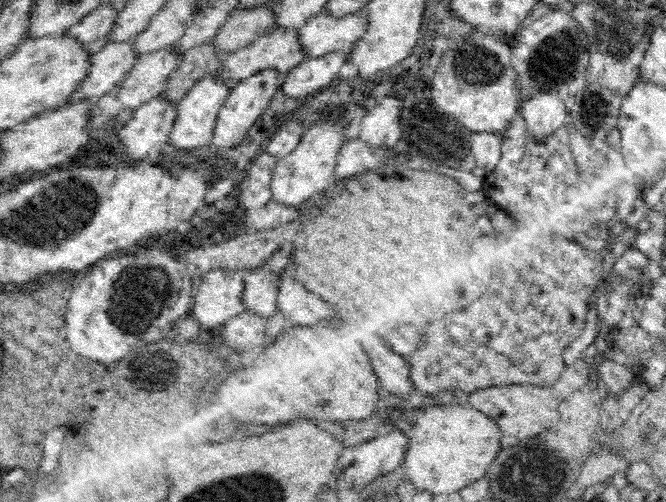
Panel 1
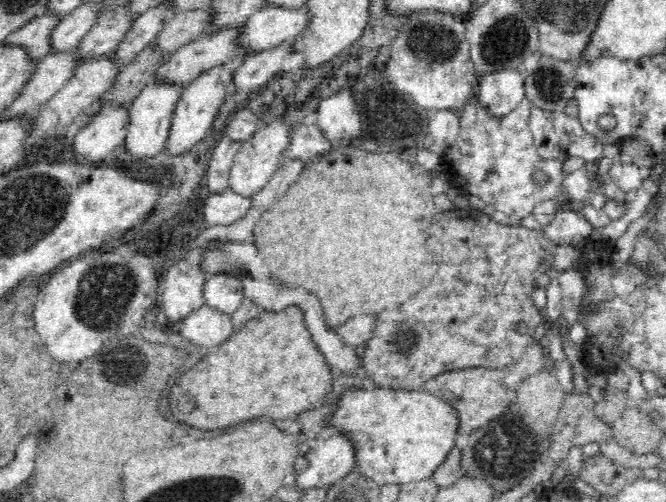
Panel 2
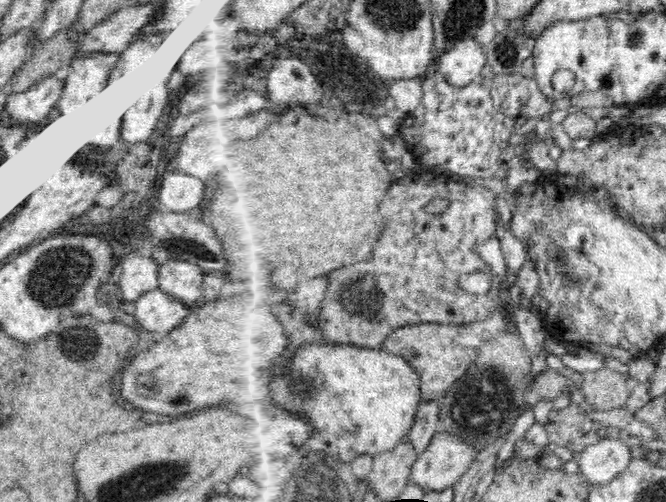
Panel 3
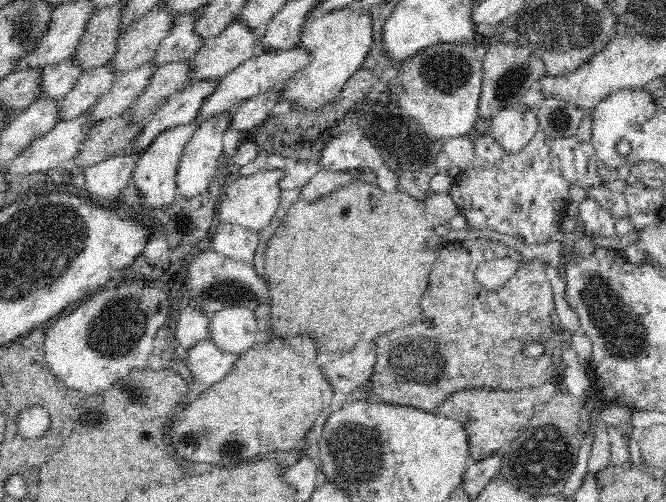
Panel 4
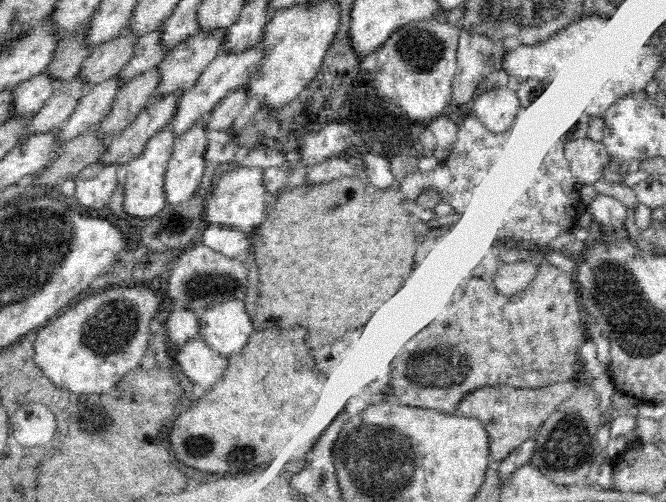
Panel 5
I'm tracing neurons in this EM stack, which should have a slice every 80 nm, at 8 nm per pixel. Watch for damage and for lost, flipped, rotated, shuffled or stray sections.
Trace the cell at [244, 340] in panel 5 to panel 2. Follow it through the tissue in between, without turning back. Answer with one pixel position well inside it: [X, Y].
[226, 292]

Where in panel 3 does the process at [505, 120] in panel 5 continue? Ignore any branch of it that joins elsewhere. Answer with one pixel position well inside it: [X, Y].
[463, 63]

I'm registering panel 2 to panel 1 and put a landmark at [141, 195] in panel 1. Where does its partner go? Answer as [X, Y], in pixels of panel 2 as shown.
[106, 190]

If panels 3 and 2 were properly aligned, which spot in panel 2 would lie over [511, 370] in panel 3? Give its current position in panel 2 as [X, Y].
[544, 408]

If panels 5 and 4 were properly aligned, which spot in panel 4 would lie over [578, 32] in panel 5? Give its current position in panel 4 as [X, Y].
[597, 61]

